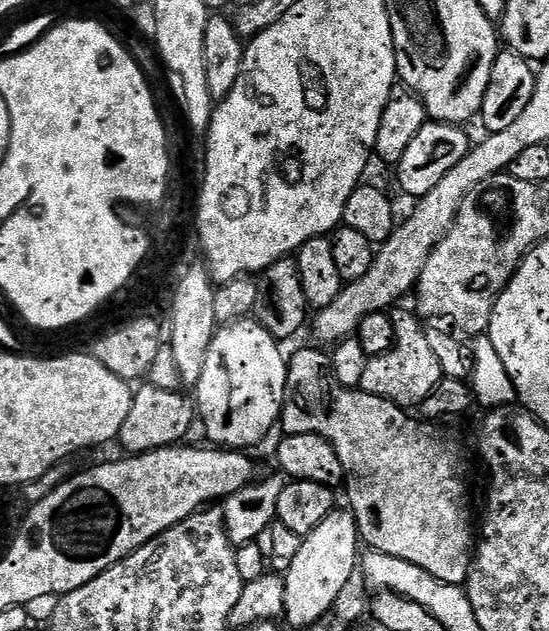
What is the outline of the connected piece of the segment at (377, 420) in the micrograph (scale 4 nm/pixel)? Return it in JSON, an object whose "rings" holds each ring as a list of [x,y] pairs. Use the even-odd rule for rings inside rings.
{"rings":[[[302,348],[293,357],[288,360],[286,370],[286,400],[282,403],[282,419],[280,421],[281,431],[285,435],[292,434],[316,434],[324,438],[336,450],[336,458],[340,458],[342,475],[344,477],[344,489],[346,496],[350,499],[348,504],[349,511],[354,513],[358,535],[361,543],[367,549],[375,552],[384,552],[386,555],[392,555],[394,558],[403,559],[404,562],[410,562],[414,566],[422,567],[432,574],[434,578],[446,584],[465,585],[470,567],[474,561],[476,551],[476,516],[470,509],[470,500],[466,497],[466,468],[462,465],[462,456],[458,453],[458,444],[446,432],[441,432],[437,428],[437,423],[423,422],[421,419],[413,420],[411,413],[400,405],[393,404],[384,397],[378,397],[376,394],[370,394],[359,390],[358,388],[346,388],[336,378],[334,373],[334,357],[329,351],[321,352],[318,348]]]}

